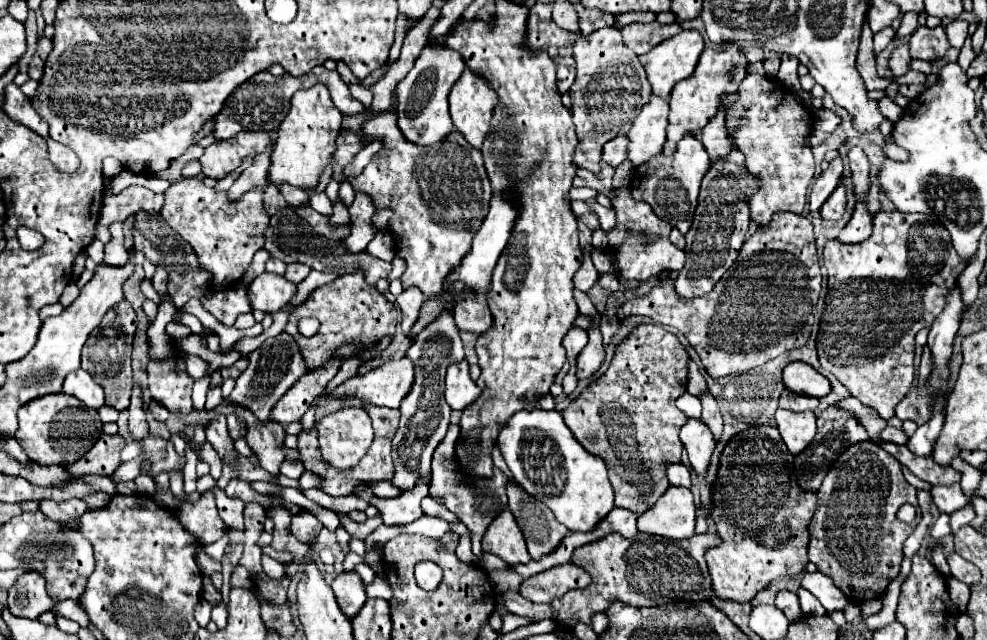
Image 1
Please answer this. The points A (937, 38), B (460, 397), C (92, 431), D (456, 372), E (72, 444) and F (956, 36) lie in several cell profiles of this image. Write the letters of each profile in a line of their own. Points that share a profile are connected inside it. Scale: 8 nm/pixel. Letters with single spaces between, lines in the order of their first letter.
A
B D
C E
F

